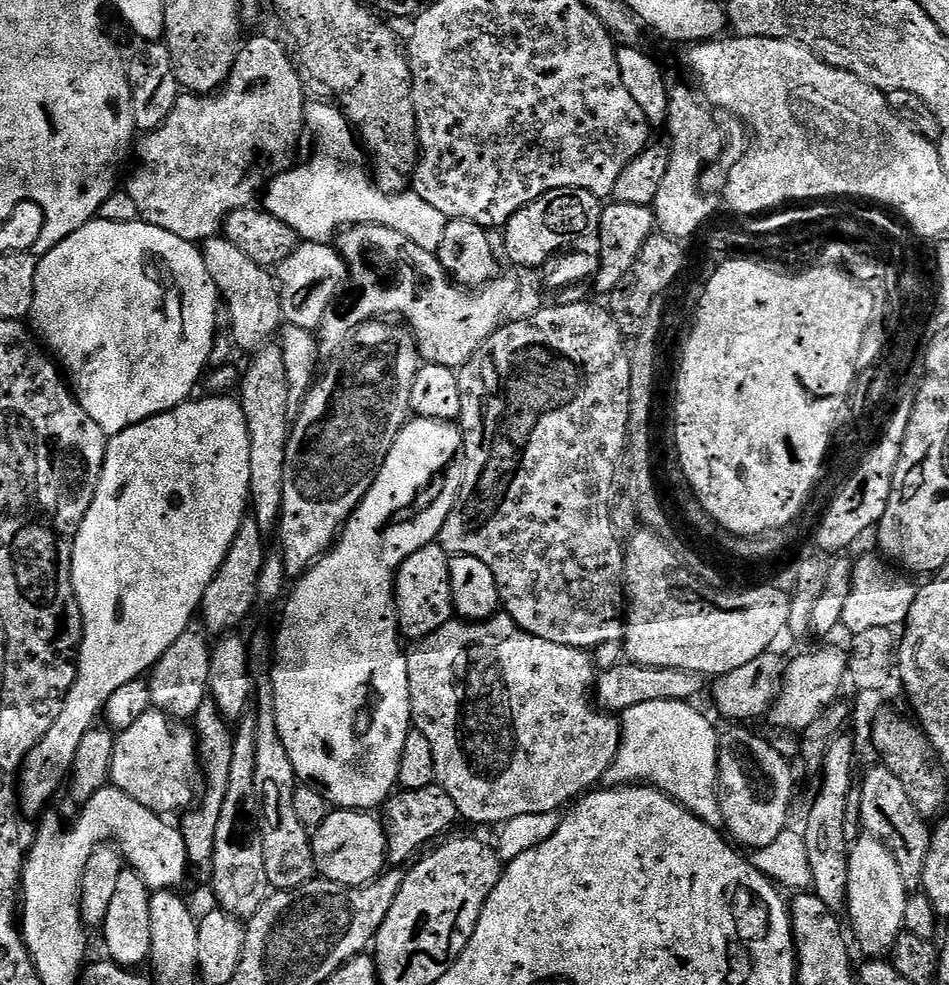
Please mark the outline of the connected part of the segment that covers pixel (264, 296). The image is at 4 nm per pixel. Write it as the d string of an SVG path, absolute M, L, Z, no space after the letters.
M222 234L203 241L202 251L206 270L214 278L216 291L220 293L223 303L228 304L228 316L232 319L232 340L247 354L255 354L273 339L272 336L282 325L280 311L280 290L276 277L269 269L258 262L253 262L234 242Z

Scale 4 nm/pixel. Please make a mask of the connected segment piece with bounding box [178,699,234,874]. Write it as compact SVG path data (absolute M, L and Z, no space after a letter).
M204 700L194 717L196 733L196 755L200 757L200 770L203 776L202 791L198 803L187 809L179 821L182 842L186 842L186 854L193 869L201 868L204 874L211 873L214 858L214 834L218 834L218 818L222 818L222 802L226 800L226 785L230 782L230 762L234 759L234 728L213 704Z

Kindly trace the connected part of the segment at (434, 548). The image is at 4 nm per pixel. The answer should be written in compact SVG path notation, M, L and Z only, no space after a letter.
M439 543L427 544L422 550L410 554L406 562L394 574L396 578L396 617L400 623L400 635L405 641L425 640L434 630L446 626L454 619L452 607L452 587L450 586L450 557L446 549Z

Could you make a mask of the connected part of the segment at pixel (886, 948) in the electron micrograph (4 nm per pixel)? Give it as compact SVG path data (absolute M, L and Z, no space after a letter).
M861 835L861 840L849 847L850 882L848 883L848 903L846 916L852 919L850 932L860 943L860 948L868 958L880 958L891 953L901 932L906 928L906 910L910 899L909 881L904 879L902 870L894 854L881 840L873 836Z

